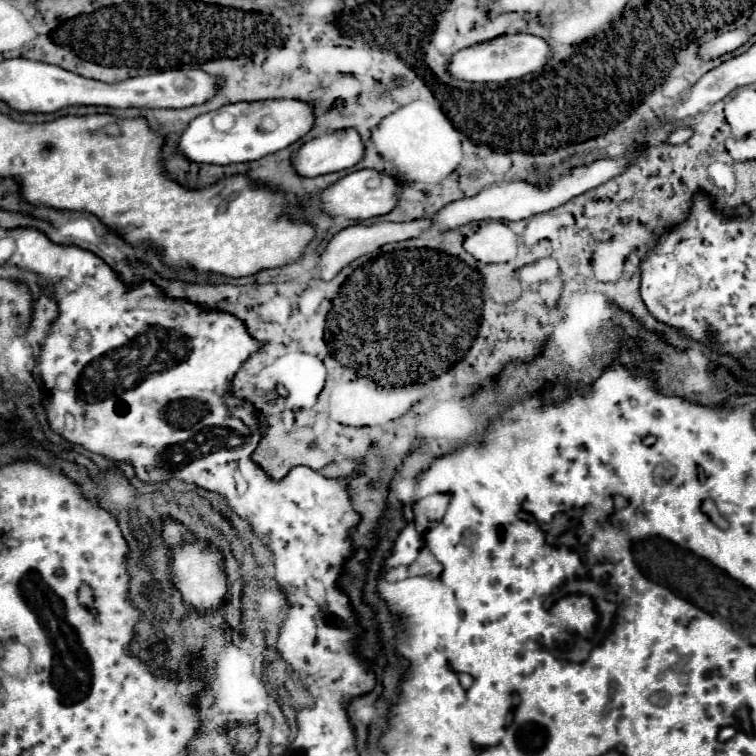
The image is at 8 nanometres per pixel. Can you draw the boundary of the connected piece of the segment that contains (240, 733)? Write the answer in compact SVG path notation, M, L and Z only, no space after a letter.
M233 725L229 727L229 735L233 739L237 739L237 749L239 751L249 751L249 747L253 747L253 743L257 743L257 729L253 725Z

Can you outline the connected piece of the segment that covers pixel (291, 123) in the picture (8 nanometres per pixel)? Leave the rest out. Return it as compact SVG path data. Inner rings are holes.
M281 99L257 103L233 103L195 117L177 139L177 153L195 163L245 163L289 147L313 127L313 107L309 103Z

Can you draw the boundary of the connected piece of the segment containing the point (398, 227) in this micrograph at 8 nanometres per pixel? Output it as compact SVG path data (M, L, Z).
M425 217L423 219L415 219L415 221L407 221L407 223L375 223L375 225L357 223L357 225L351 225L351 227L343 229L343 231L339 231L337 235L333 235L331 241L327 243L327 247L323 249L323 253L319 257L319 273L317 273L317 277L323 279L323 281L331 281L353 259L359 259L361 255L367 255L367 253L371 253L371 251L387 245L387 243L395 243L395 241L405 241L405 239L417 237L417 235L421 235L427 229L429 229L429 223L425 223Z

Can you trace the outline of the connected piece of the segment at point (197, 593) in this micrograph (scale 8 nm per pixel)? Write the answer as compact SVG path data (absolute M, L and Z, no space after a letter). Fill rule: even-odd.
M165 519L163 525L163 535L165 541L171 545L171 565L175 573L175 585L183 593L185 603L197 607L197 609L211 609L211 607L221 607L227 603L227 577L221 569L221 555L213 547L205 547L203 543L197 543L189 531L177 523Z

